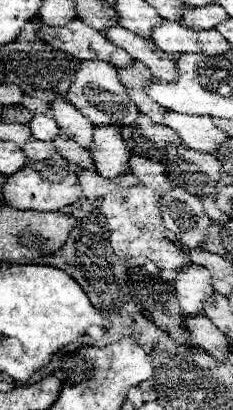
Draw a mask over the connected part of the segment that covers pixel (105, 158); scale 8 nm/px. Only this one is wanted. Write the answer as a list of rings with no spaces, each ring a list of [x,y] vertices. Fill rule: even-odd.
[[[95,126],[93,128],[93,146],[89,154],[95,162],[95,170],[101,176],[115,178],[121,172],[129,172],[129,156],[131,152],[125,148],[125,142],[115,126]]]

